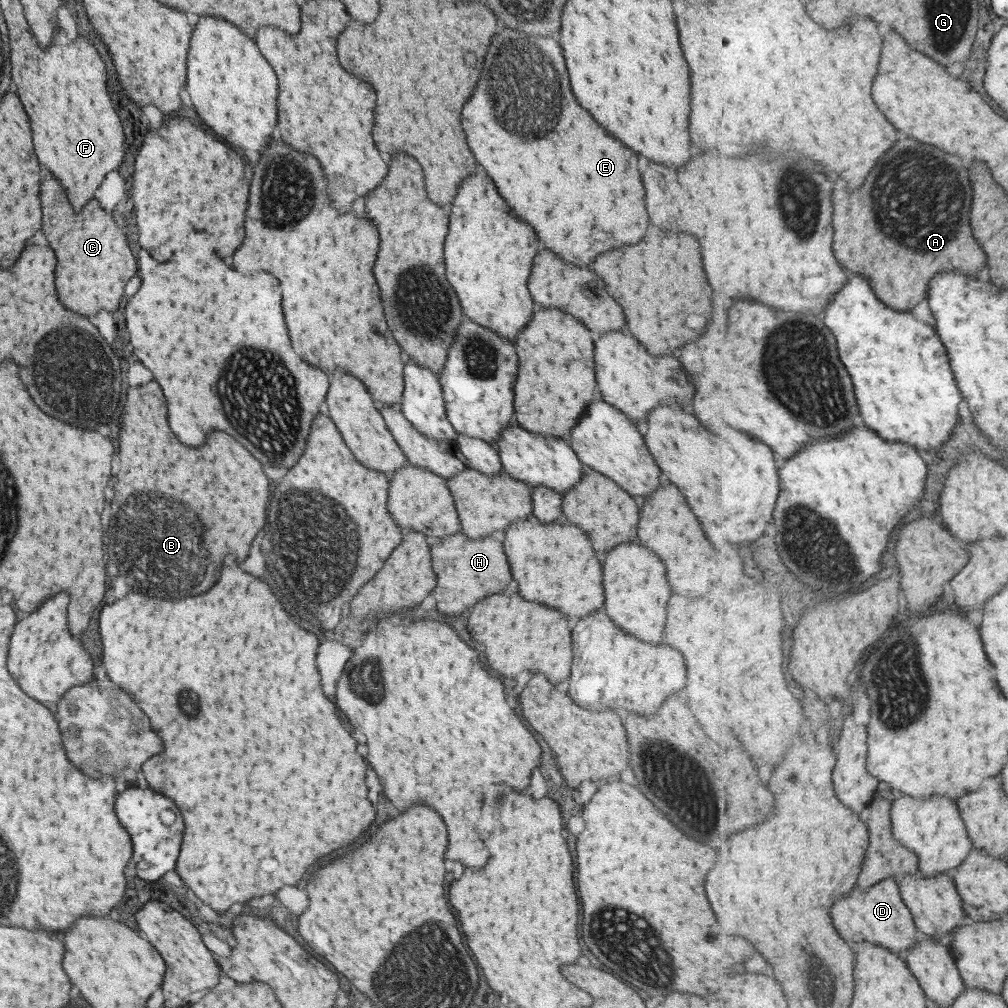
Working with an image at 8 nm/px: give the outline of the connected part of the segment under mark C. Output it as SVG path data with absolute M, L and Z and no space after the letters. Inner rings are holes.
M52 174L42 182L42 222L44 234L56 252L56 290L66 308L82 316L94 316L98 310L118 310L126 282L136 274L136 260L128 248L126 236L118 228L116 220L100 208L93 198L76 214L56 178Z

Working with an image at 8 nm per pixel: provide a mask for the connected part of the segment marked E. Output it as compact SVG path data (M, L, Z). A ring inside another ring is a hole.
M510 28L498 32L488 48L478 88L464 106L462 128L500 196L564 262L588 266L602 252L644 238L648 214L638 158L576 102L556 40L524 36ZM516 56L524 56L524 76ZM512 88L518 92L515 106Z

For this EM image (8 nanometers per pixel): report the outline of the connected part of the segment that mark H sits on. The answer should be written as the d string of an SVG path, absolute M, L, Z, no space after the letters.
M457 532L446 538L438 538L430 541L432 546L432 566L436 572L438 586L434 589L437 610L440 614L448 616L460 616L468 608L472 608L478 600L498 594L506 588L506 584L512 580L512 574L508 570L506 554L503 544L491 536L483 536L474 539Z

